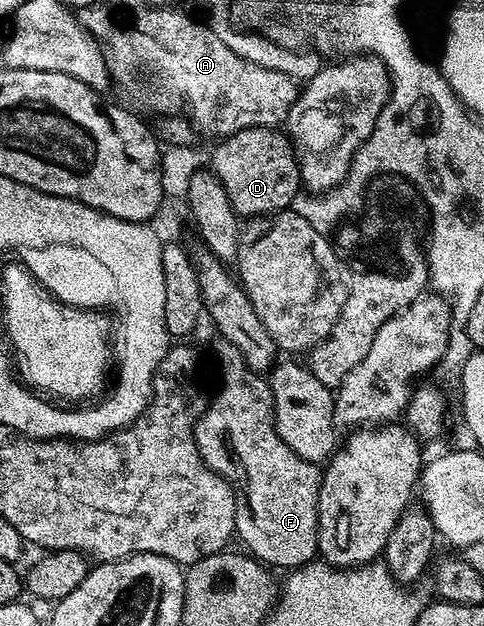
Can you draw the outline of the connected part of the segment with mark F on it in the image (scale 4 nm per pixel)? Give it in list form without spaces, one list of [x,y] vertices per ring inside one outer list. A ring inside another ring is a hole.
[[[220,339],[214,341],[213,365],[217,368],[217,394],[214,397],[212,395],[205,406],[205,413],[197,421],[199,455],[211,470],[224,470],[224,465],[229,468],[228,476],[243,502],[244,512],[245,509],[249,512],[249,517],[238,516],[235,530],[236,536],[245,540],[244,548],[266,566],[278,565],[284,571],[308,565],[318,556],[317,508],[322,470],[310,461],[299,459],[299,455],[295,455],[295,451],[291,451],[291,447],[279,439],[273,418],[273,389],[268,380],[243,363],[243,357],[234,345]],[[221,441],[229,441],[225,445],[226,453]]]

